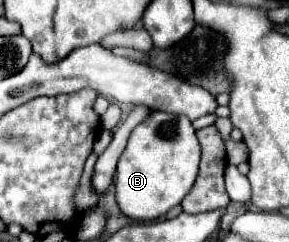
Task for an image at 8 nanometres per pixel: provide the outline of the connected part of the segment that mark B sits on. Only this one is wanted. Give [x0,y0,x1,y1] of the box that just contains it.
[115,111,201,219]

